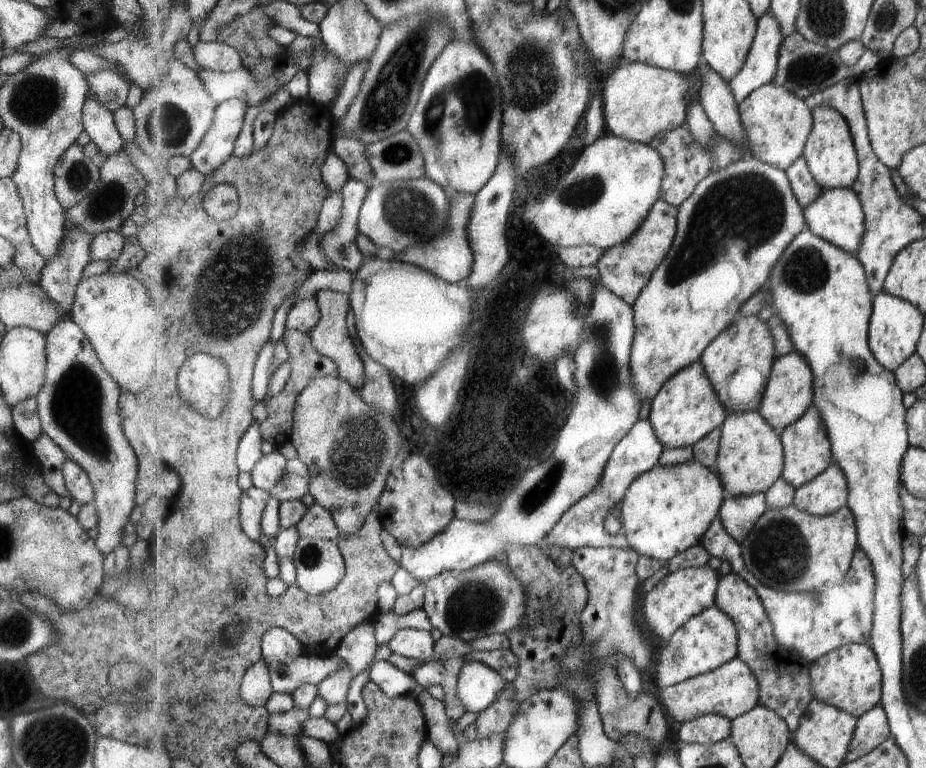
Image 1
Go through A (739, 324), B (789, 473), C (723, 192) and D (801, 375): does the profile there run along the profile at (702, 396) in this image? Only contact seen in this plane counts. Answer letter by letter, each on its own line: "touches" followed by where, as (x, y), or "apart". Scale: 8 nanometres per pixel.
A: touches (713, 386)
B: apart
C: touches (672, 377)
D: apart

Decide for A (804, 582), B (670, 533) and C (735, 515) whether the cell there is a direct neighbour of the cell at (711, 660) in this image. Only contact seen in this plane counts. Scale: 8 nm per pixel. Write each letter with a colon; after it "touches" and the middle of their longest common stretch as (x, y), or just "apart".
A: apart
B: apart
C: apart

